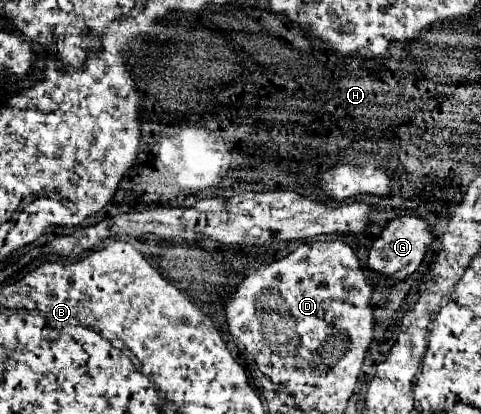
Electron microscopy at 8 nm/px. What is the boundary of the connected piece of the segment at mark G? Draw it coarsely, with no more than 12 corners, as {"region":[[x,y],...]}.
{"region":[[419,215],[387,223],[369,251],[369,269],[411,275],[433,241]]}

